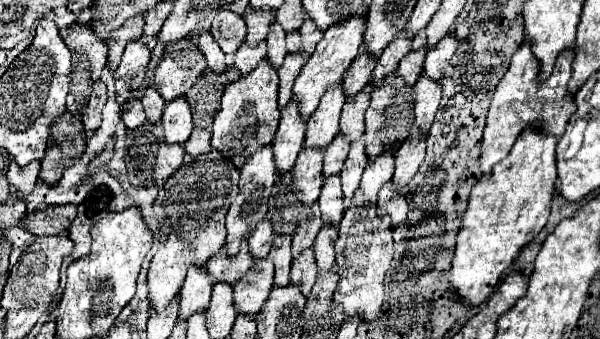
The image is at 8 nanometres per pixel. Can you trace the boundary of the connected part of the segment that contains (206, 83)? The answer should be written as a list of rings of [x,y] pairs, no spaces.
[[[230,66],[226,76],[216,76],[214,72],[210,72],[210,68],[204,70],[204,76],[200,76],[200,82],[196,82],[188,92],[186,92],[186,100],[192,108],[194,114],[194,126],[202,128],[202,130],[210,130],[214,116],[220,108],[220,96],[226,88],[226,84],[236,82],[240,78],[240,74]]]

